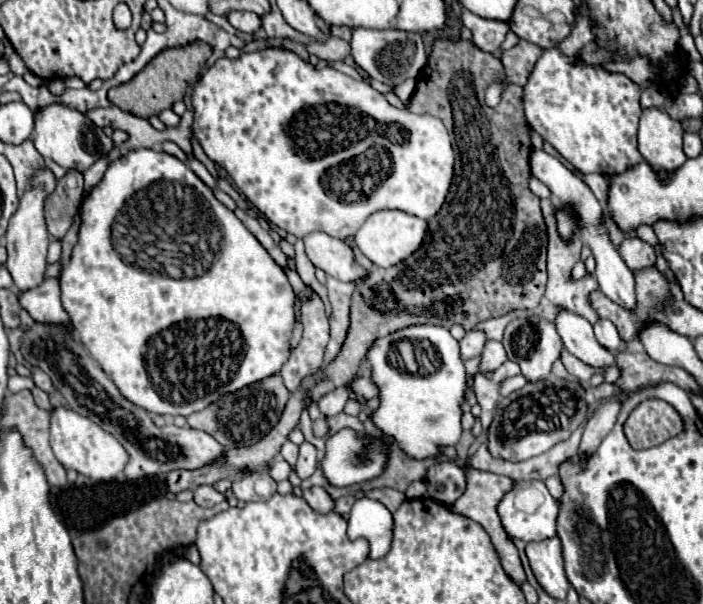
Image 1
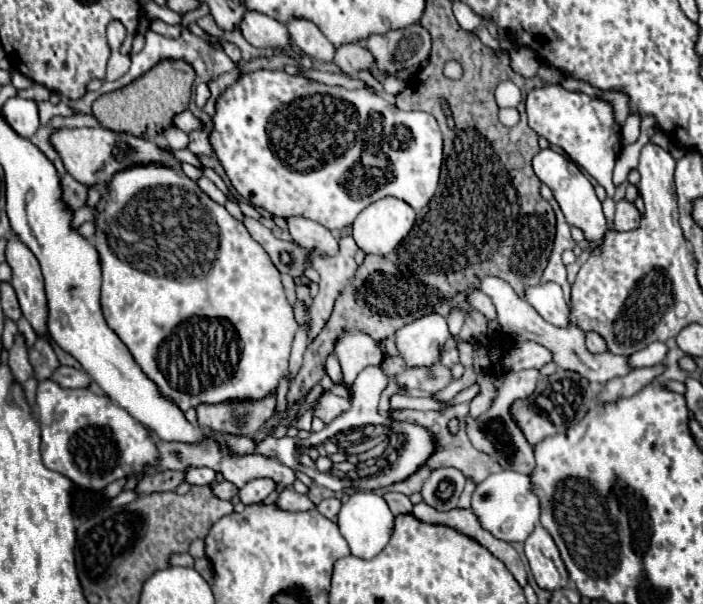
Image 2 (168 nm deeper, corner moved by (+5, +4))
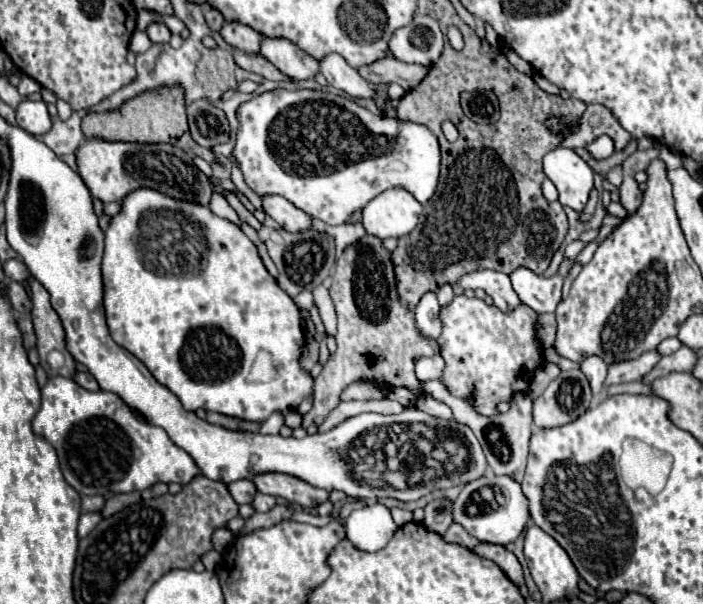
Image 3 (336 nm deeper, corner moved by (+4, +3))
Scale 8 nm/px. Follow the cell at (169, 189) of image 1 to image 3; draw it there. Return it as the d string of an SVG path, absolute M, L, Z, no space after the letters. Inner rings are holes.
M154 188L132 190L130 194L124 196L120 206L122 206L120 212L116 216L112 216L110 226L104 232L106 248L104 248L104 260L102 260L104 310L106 310L106 322L108 322L114 342L124 346L138 360L142 360L144 366L154 374L154 378L178 396L178 400L182 402L182 406L186 410L194 412L194 410L202 408L202 410L212 410L212 412L220 412L226 416L236 416L236 418L246 418L246 420L256 420L256 422L264 422L276 410L282 410L282 412L296 410L298 404L312 392L312 378L310 378L310 374L306 374L300 368L300 354L304 348L304 330L300 324L300 312L298 312L294 300L270 276L270 272L266 270L266 266L258 254L258 248L252 244L252 240L234 222L212 214L212 210L208 206L170 198ZM260 350L266 350L272 354L272 362L274 362L274 368L278 374L276 374L276 378L272 378L268 382L250 382L248 380L250 366Z

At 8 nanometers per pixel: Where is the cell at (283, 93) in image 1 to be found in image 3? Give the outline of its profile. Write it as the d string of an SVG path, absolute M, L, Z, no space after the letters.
M272 90L246 100L236 110L240 130L232 150L232 162L242 170L244 182L260 198L278 194L326 224L344 224L356 210L390 188L404 188L420 204L426 204L438 184L440 146L424 124L378 116L346 96L324 90Z

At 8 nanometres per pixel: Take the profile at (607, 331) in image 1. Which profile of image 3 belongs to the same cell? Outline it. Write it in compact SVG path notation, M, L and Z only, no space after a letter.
M588 356L588 358L584 358L580 362L580 370L586 374L586 378L588 378L594 394L598 394L600 390L604 390L602 382L606 378L606 368L608 368L608 364L600 356Z

